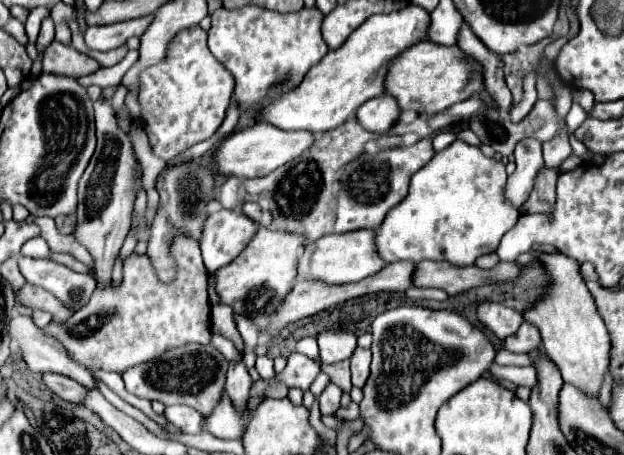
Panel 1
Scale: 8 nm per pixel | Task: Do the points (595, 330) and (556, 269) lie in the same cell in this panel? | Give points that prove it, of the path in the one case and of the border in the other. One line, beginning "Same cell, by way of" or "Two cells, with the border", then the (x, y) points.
Same cell, by way of (564, 306)

